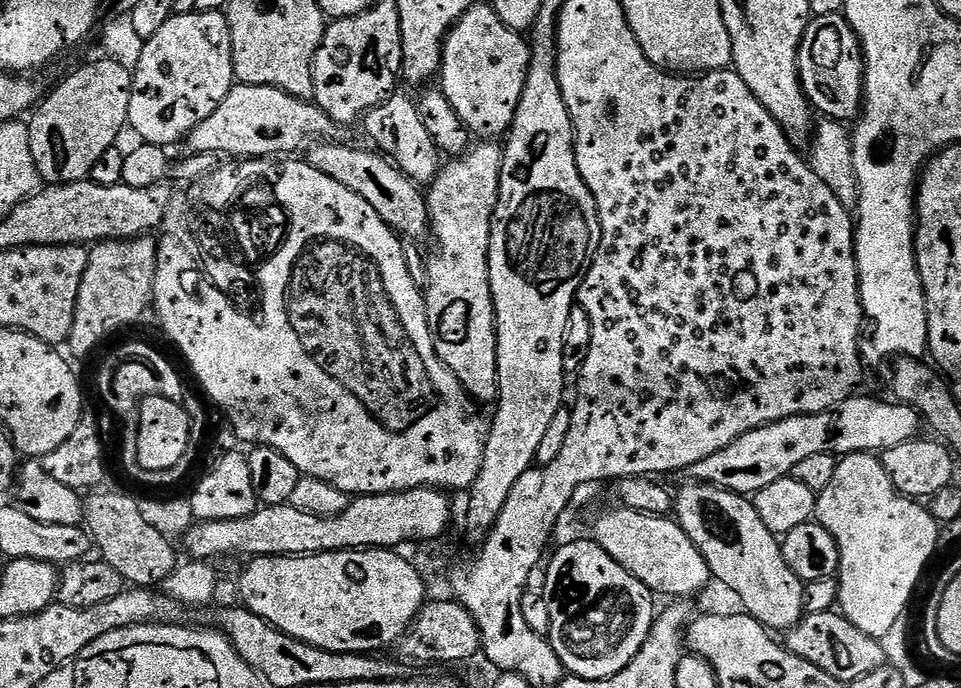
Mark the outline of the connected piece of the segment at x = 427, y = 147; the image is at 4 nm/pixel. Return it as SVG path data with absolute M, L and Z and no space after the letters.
M403 90L388 97L384 103L372 108L362 121L364 132L373 140L375 147L387 156L400 171L408 175L417 186L427 186L436 179L442 167L440 147L430 138L426 126L422 126L420 110L415 99L412 100Z

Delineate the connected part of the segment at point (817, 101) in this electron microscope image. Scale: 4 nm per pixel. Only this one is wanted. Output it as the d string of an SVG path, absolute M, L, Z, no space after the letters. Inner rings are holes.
M843 15L817 16L808 21L808 29L800 43L800 85L808 95L809 104L821 117L841 122L852 122L859 117L864 54L859 38Z

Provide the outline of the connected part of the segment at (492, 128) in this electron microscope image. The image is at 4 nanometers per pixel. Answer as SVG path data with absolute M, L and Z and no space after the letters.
M482 2L478 6L474 6L469 10L463 18L459 20L451 30L448 31L448 37L444 39L444 56L440 59L440 70L438 73L438 87L441 92L446 94L446 98L450 102L450 106L454 106L454 110L458 114L458 118L462 118L462 122L467 126L469 133L473 137L479 138L484 142L492 142L497 138L503 137L508 129L512 127L516 111L518 110L518 102L522 98L522 90L526 82L526 74L528 73L528 58L530 55L530 44L521 33L510 30L510 26L506 26L506 22L502 22L502 18L498 18L498 14L492 9L491 3Z

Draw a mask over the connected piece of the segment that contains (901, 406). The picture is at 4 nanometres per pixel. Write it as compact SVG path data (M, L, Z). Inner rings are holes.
M853 394L825 412L786 418L758 430L750 430L742 434L742 438L730 442L726 450L718 450L718 454L710 454L710 458L694 462L694 466L686 469L686 476L689 476L687 479L751 497L758 490L770 486L770 482L778 482L778 478L791 476L794 466L813 454L830 454L837 458L855 452L883 454L894 446L917 439L919 432L916 431L920 424L922 428L919 411L911 404L888 400L875 400L872 396Z

